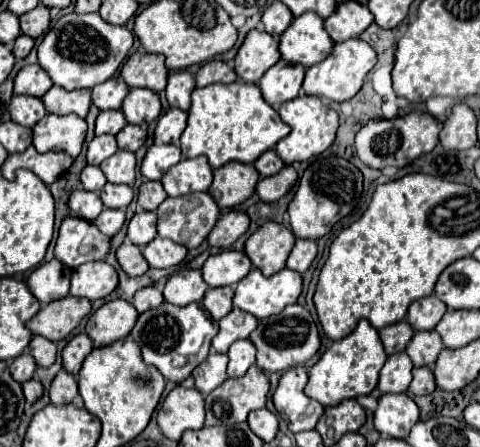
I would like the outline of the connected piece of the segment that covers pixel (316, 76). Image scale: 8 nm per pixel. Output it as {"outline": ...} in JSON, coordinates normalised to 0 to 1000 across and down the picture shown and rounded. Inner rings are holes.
{"outline":[[[723,87],[715,96],[702,96],[677,136],[640,154],[635,181],[631,181],[631,204],[640,213],[660,213],[660,217],[702,226],[702,230],[727,226],[752,199],[760,168],[777,154],[781,136],[785,136],[781,114],[756,87]]]}

